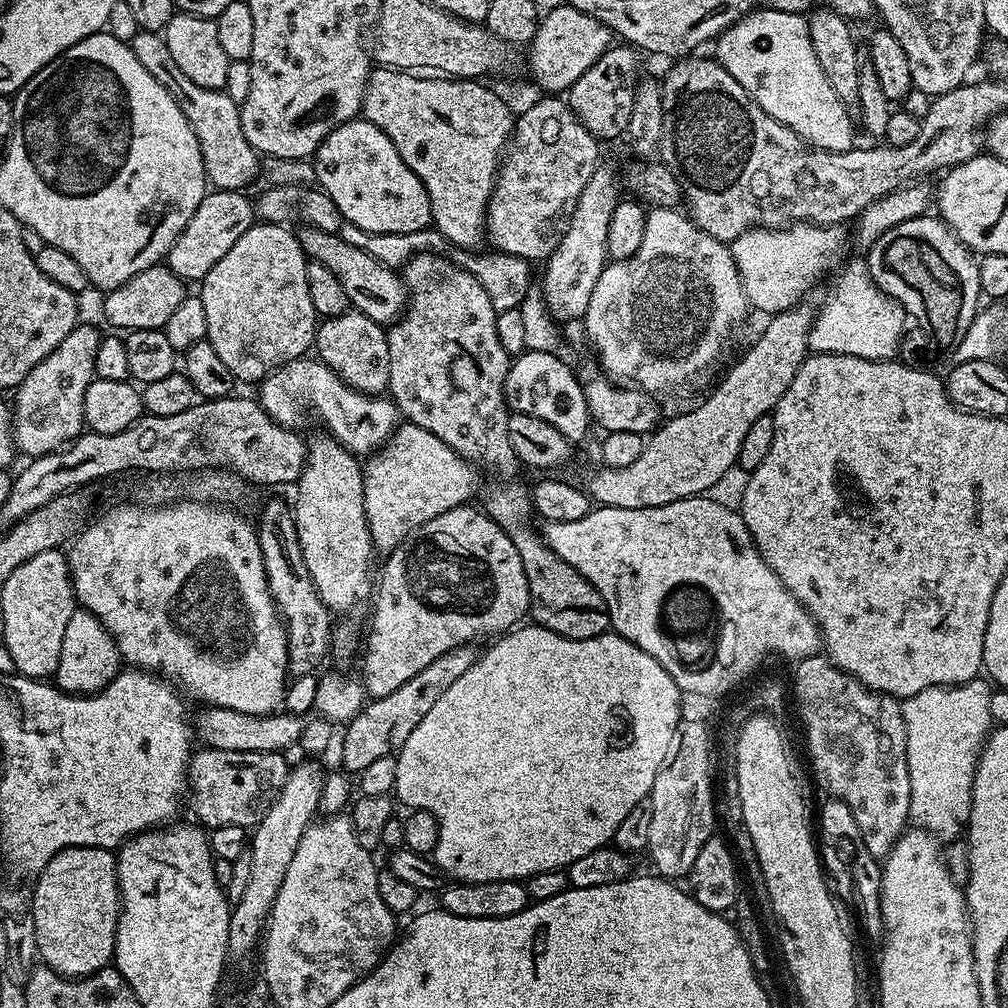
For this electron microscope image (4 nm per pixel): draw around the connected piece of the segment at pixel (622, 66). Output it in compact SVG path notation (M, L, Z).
M631 46L616 47L608 47L602 54L602 58L598 58L598 62L594 62L594 66L590 66L590 70L586 70L586 74L582 74L582 78L578 78L578 82L574 82L566 93L567 102L573 114L578 117L580 124L586 126L586 130L590 130L590 134L594 134L600 142L623 137L628 131L630 110L634 110L638 52Z

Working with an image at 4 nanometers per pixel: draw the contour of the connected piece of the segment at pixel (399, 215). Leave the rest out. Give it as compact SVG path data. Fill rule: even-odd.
M357 118L336 127L320 143L318 151L313 153L312 165L317 185L338 206L345 223L358 226L368 233L423 233L424 228L431 227L430 196L421 179L406 166L390 138L368 120Z

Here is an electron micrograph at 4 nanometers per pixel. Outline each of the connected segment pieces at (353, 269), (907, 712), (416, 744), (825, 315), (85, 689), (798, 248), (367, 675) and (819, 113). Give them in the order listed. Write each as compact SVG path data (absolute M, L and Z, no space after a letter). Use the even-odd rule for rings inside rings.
M311 226L301 229L298 239L305 256L309 260L322 262L326 270L334 273L334 278L338 278L342 290L346 290L346 298L355 311L366 314L366 318L381 326L391 325L399 317L406 307L406 289L397 269L387 268L378 262L378 258L366 254L366 250L358 250L358 246L350 246L350 242L346 242L339 234L323 232Z
M977 678L950 688L922 690L903 701L906 762L910 770L908 814L917 829L925 830L940 842L956 840L970 818L976 767L984 741L994 727L990 714L993 691L987 679Z
M539 626L532 628L517 627L507 634L501 635L485 652L481 651L476 661L434 702L434 706L426 713L426 718L414 726L410 738L395 753L398 774L394 796L405 804L405 809L419 810L434 814L438 822L438 846L434 853L437 868L445 877L465 884L478 882L494 882L495 880L523 881L542 870L564 870L569 864L578 862L578 858L586 858L594 850L605 847L612 836L622 826L626 814L634 810L634 806L645 803L649 799L654 778L658 778L661 768L669 759L682 723L680 716L680 699L682 693L674 678L666 674L666 670L646 650L631 644L626 638L609 630L601 636L585 640L571 640L565 636L554 634Z
M852 260L845 266L844 273L836 280L832 297L825 302L824 308L817 311L815 320L824 320L824 336L832 336L832 344L836 344L836 348L829 353L839 356L848 356L848 344L840 344L844 336L856 336L856 344L852 344L852 348L856 348L858 358L867 360L893 359L901 351L905 339L905 313L892 297L875 284L861 261L859 264ZM852 316L856 316L856 324L852 324Z
M77 607L74 614L70 614L70 622L66 625L66 630L62 637L62 650L60 651L60 661L54 673L55 687L61 688L63 692L73 694L91 694L99 692L101 688L107 688L108 683L113 680L122 670L120 651L114 642L114 638L106 630L103 622L94 614L90 614L86 609Z
M801 222L783 228L751 228L733 240L730 247L749 305L760 312L775 314L795 308L805 299L812 283L835 262L844 248L840 226Z
M465 506L454 510L446 510L446 514L438 514L438 518L434 518L417 528L394 551L387 553L385 560L388 561L385 562L384 569L381 572L379 569L378 572L378 587L374 592L376 609L372 612L372 629L368 632L368 649L364 652L362 683L364 691L369 697L375 698L386 694L394 694L394 690L398 690L398 686L402 686L405 682L410 682L410 678L414 678L414 674L426 670L426 666L430 666L430 662L434 662L434 658L442 658L442 654L446 654L450 650L471 645L476 642L472 640L480 640L483 636L493 635L492 637L495 637L497 634L507 633L509 630L515 629L523 621L520 620L523 616L527 617L529 615L530 590L526 582L526 570L522 570L522 558L518 554L512 539L483 510L475 512L472 506Z
M765 7L764 12L761 10L753 10L748 13L747 16L741 18L738 22L734 22L734 26L730 26L720 36L717 36L714 41L715 59L720 61L720 64L730 73L736 81L743 86L743 88L750 94L750 98L753 100L760 109L763 110L767 116L774 117L778 122L782 122L790 130L794 130L796 133L807 140L809 144L814 148L824 148L828 144L832 144L832 152L844 152L847 148L853 147L854 140L852 140L852 124L854 128L854 120L850 117L849 109L844 107L844 103L837 98L834 94L834 86L830 86L830 82L826 78L826 74L822 74L822 66L818 62L818 54L814 54L814 46L812 45L812 38L810 36L810 30L808 29L808 20L804 16L798 14L786 14L785 12L779 12L773 8Z

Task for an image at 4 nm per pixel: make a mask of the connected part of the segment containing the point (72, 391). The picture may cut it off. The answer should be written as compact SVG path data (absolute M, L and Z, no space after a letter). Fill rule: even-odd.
M77 323L74 330L70 330L70 334L66 334L66 338L62 338L62 342L58 342L58 346L46 358L42 358L42 362L38 362L38 366L34 366L34 370L30 370L30 374L26 374L26 378L20 383L19 388L15 389L16 404L12 408L12 439L16 441L17 449L21 453L25 452L25 457L31 458L34 456L45 456L51 452L57 452L59 448L69 444L71 440L75 440L81 432L85 431L86 425L84 422L84 403L86 402L86 390L90 386L90 382L94 379L96 371L94 370L94 354L98 354L98 346L102 332L92 324Z

